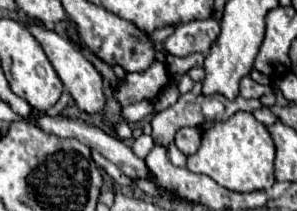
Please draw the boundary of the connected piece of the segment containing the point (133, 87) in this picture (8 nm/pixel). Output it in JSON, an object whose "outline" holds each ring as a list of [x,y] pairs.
{"outline":[[[154,60],[144,72],[128,72],[122,82],[114,86],[114,98],[120,106],[136,104],[140,100],[156,100],[164,86],[170,82],[170,74],[164,62]]]}

